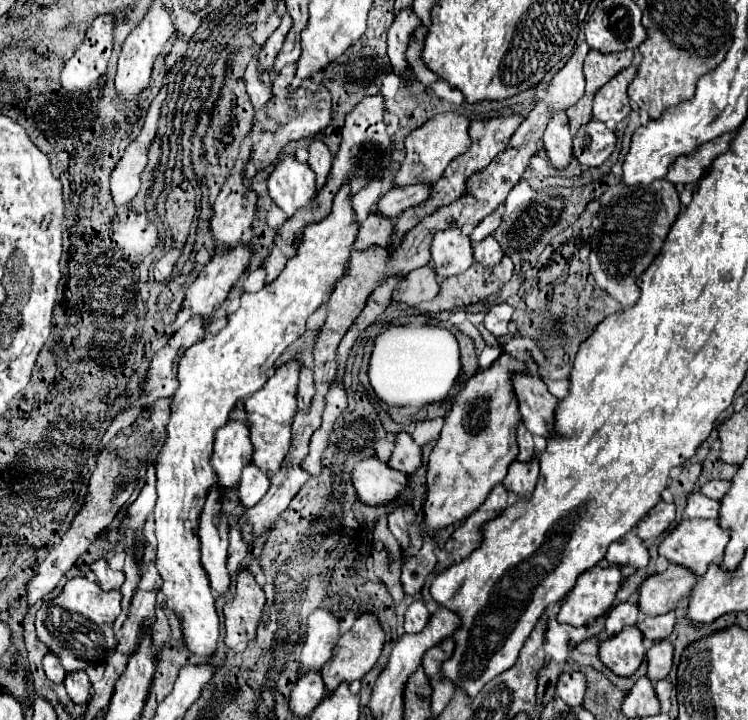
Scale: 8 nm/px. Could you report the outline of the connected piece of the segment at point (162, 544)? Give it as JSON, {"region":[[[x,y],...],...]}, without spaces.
{"region":[[[346,181],[338,189],[332,211],[318,223],[310,223],[304,227],[302,239],[296,243],[296,255],[288,261],[284,271],[268,285],[264,285],[256,293],[244,293],[240,297],[240,307],[228,315],[228,323],[222,331],[216,335],[206,335],[202,341],[194,343],[186,349],[182,355],[182,361],[178,365],[178,389],[172,395],[170,403],[170,421],[166,425],[166,441],[160,449],[160,453],[154,459],[156,465],[156,489],[158,489],[158,501],[154,507],[154,521],[156,521],[156,539],[158,539],[158,553],[156,553],[156,567],[162,575],[162,593],[168,597],[168,607],[174,611],[174,615],[180,619],[182,625],[182,637],[186,641],[186,647],[196,653],[198,657],[210,659],[216,651],[218,641],[218,613],[214,607],[214,597],[210,591],[210,581],[206,577],[206,571],[200,563],[200,539],[198,539],[198,517],[204,507],[206,495],[210,485],[214,483],[214,469],[210,465],[210,453],[214,445],[214,433],[220,429],[230,411],[234,409],[236,401],[252,395],[258,391],[266,379],[270,377],[270,371],[274,369],[276,359],[282,355],[282,351],[294,343],[304,331],[308,317],[324,303],[324,299],[334,291],[336,283],[346,275],[352,243],[358,235],[358,219],[352,209],[350,201],[350,185]]]}

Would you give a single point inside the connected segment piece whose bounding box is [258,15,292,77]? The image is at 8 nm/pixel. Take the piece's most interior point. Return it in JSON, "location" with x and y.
{"location":[273,44]}

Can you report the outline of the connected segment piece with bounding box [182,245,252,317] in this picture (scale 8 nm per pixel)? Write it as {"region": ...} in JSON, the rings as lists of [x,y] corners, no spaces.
{"region":[[[238,245],[230,253],[216,253],[188,287],[182,309],[192,311],[192,315],[210,317],[214,307],[228,297],[230,289],[246,271],[250,255],[252,249],[248,245]]]}

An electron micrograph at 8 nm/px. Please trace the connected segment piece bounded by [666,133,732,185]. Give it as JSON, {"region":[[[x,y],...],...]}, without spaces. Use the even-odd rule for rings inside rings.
{"region":[[[724,133],[718,139],[700,145],[694,153],[678,157],[670,165],[666,179],[672,181],[674,185],[676,183],[696,183],[696,181],[700,181],[704,171],[712,165],[714,157],[722,155],[726,151],[726,147],[730,147],[730,139],[732,139],[732,133]]]}

